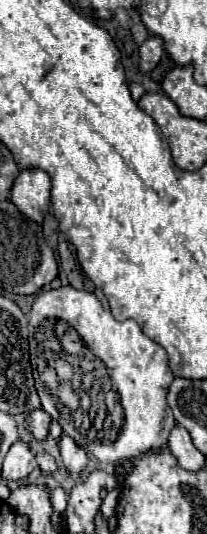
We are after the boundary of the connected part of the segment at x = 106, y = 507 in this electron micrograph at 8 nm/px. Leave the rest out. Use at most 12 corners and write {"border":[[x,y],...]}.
{"border":[[120,487],[109,492],[102,503],[105,518],[115,515]]}

